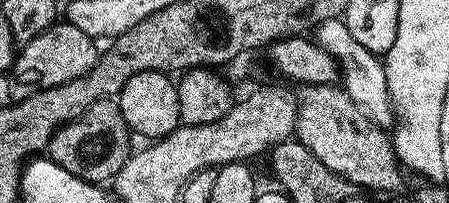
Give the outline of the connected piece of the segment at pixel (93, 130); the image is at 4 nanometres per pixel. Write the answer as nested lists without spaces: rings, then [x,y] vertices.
[[[100,99],[88,106],[74,121],[68,121],[55,129],[49,143],[48,156],[64,166],[64,170],[90,181],[91,184],[101,185],[103,182],[113,181],[130,159],[130,139],[132,133],[124,122],[124,114],[117,99]]]

